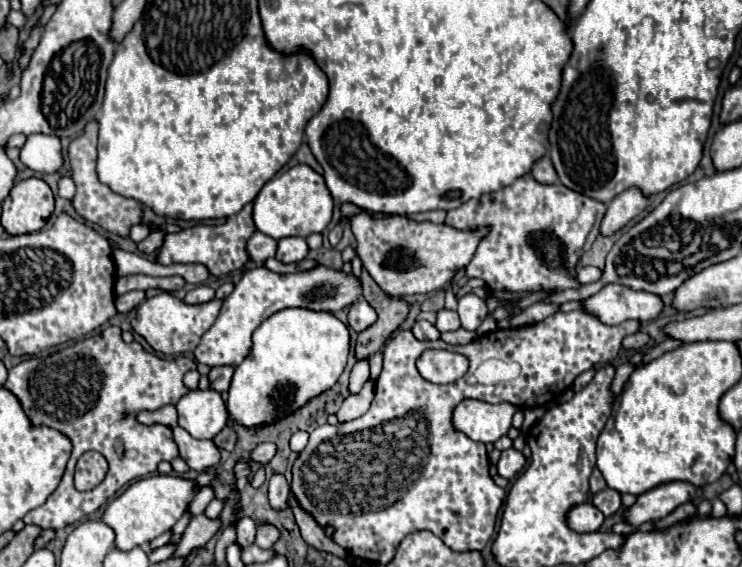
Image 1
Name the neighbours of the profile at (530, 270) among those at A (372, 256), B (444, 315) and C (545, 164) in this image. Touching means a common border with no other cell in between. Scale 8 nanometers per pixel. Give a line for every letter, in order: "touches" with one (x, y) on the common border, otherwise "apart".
A: touches (472, 228)
B: apart
C: touches (542, 182)

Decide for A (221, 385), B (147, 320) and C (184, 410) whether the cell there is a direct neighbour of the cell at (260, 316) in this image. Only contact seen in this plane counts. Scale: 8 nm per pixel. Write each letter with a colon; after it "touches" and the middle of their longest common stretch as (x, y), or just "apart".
A: touches (224, 365)
B: touches (208, 328)
C: apart

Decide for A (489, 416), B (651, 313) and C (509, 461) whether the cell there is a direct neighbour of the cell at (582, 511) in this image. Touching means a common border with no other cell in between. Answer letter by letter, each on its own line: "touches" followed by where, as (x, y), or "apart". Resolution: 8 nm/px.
A: apart
B: apart
C: apart

